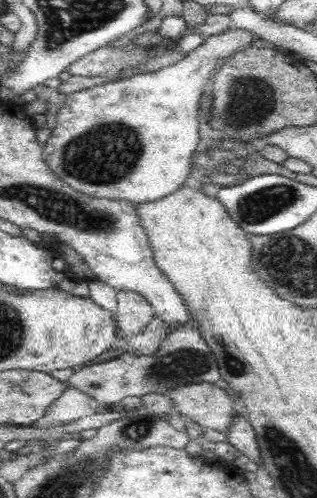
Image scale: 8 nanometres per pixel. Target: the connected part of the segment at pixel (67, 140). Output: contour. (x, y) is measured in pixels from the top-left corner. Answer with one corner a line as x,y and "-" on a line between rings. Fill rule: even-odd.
231,28
222,34
207,37
184,62
178,62
158,72
142,73
121,81
108,81
70,93
64,101
64,106
58,111
52,135
42,148
46,167
66,186
97,199
124,201
135,206
168,196
186,180
192,167
192,157
199,142
197,94
204,88
208,72
215,68
217,57
228,58
252,39
248,32

